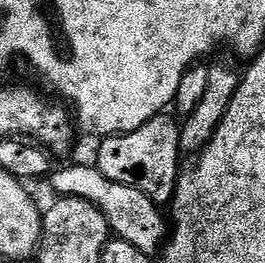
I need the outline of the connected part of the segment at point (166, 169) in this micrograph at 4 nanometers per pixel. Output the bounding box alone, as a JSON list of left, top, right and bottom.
[95,115,181,206]

